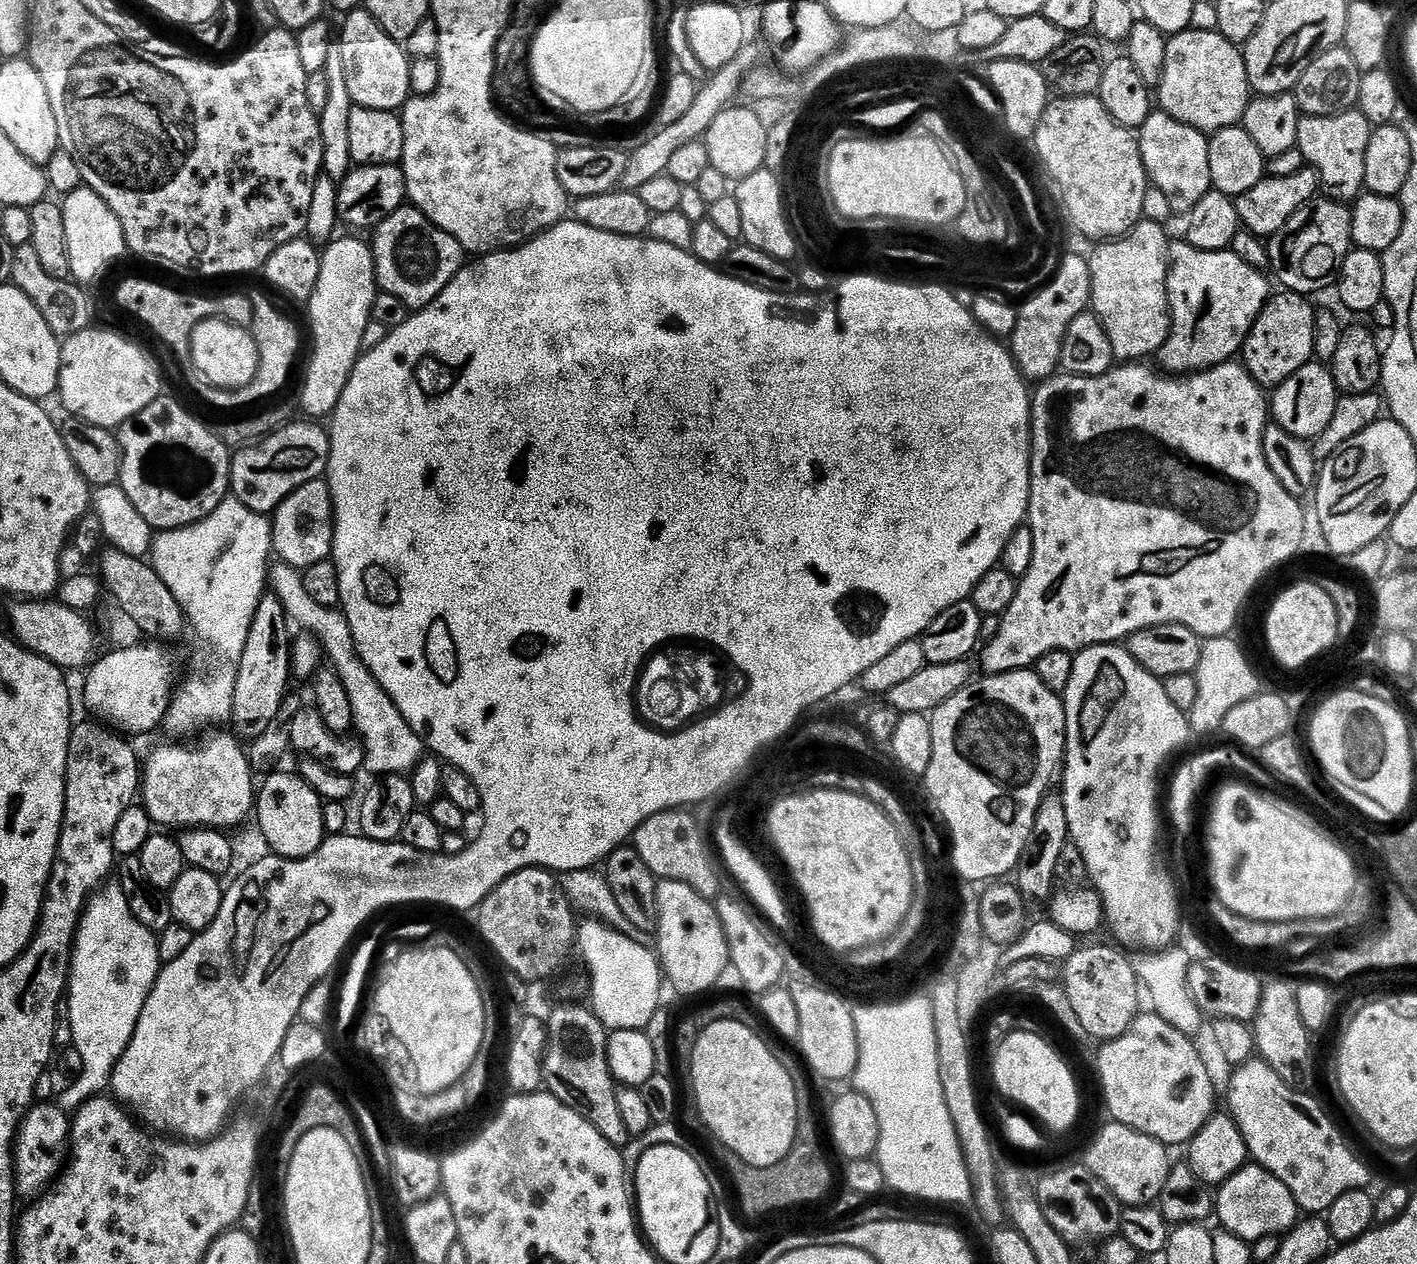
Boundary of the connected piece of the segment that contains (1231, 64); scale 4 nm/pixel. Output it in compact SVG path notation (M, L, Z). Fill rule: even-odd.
M1191 27L1187 32L1168 37L1166 62L1158 85L1158 104L1162 111L1183 124L1194 126L1199 132L1215 134L1223 128L1235 128L1243 121L1249 99L1250 89L1243 51L1230 43L1218 30L1207 32Z

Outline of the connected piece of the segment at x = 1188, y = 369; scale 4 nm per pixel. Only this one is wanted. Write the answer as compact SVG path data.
M1187 242L1173 243L1168 270L1172 333L1158 353L1163 367L1172 374L1191 374L1239 357L1258 314L1270 299L1264 275L1234 251L1207 252Z

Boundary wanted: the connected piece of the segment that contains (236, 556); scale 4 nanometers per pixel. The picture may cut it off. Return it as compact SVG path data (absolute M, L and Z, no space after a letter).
M229 496L212 514L198 523L184 528L163 529L153 537L148 552L151 566L174 594L175 600L185 608L187 621L191 627L194 626L199 639L192 650L190 670L184 685L175 689L162 725L163 731L174 735L171 737L184 738L184 735L200 727L203 729L231 715L242 653L250 626L253 625L254 614L266 592L273 550L271 521L235 496Z

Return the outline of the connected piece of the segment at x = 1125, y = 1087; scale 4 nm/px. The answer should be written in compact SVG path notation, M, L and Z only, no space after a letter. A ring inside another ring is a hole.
M1141 1014L1137 1016L1136 1021L1132 1024L1132 1029L1126 1034L1122 1034L1118 1038L1109 1040L1099 1045L1100 1053L1096 1056L1096 1072L1100 1075L1100 1088L1104 1091L1104 1100L1108 1103L1108 1112L1113 1121L1118 1124L1126 1124L1131 1128L1138 1130L1144 1134L1150 1134L1154 1138L1158 1138L1163 1144L1175 1146L1187 1145L1198 1134L1198 1130L1202 1130L1202 1126L1206 1126L1206 1122L1217 1111L1216 1108L1216 1084L1212 1081L1212 1072L1208 1069L1206 1061L1200 1057L1200 1052L1196 1049L1196 1044L1189 1033L1183 1032L1181 1028L1176 1028L1174 1025L1168 1023L1157 1014Z

